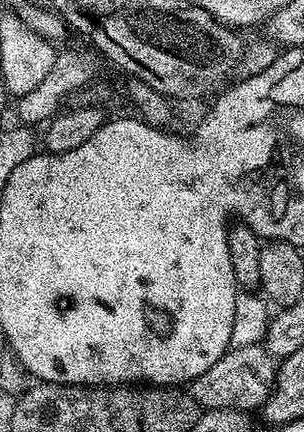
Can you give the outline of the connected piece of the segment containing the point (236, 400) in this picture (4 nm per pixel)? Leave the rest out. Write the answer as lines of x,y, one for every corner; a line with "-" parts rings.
260,344
242,346
241,348
229,347
206,374
191,381
190,395
201,409
226,410
237,408
240,412
248,412
252,408
259,409
272,393
272,385
276,383
278,371
277,361
270,355
267,348

